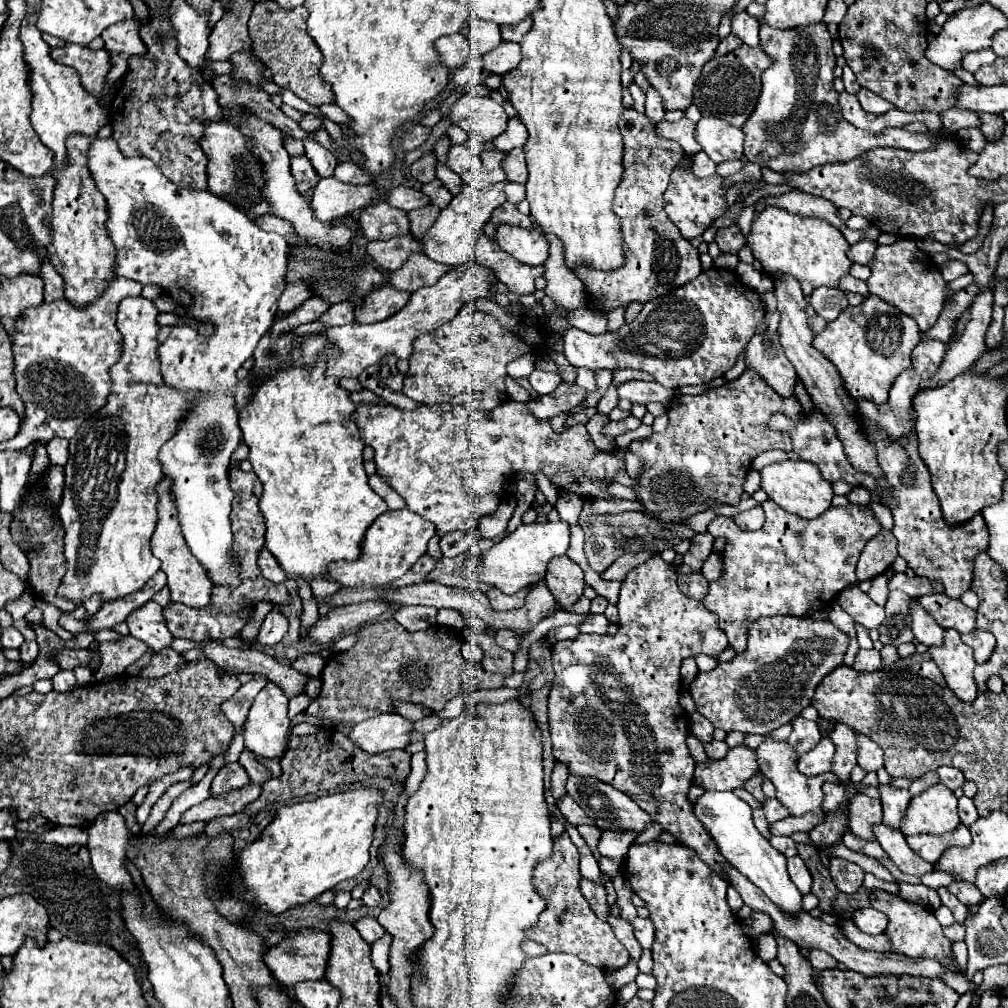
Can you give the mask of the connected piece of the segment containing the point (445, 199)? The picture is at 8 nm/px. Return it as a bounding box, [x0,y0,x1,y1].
[421,179,453,209]

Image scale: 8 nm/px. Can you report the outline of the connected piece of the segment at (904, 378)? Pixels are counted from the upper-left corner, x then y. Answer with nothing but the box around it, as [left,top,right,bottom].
[857,339,989,599]

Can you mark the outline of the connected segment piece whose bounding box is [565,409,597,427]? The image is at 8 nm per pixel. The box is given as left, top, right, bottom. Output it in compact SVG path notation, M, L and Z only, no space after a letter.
M585 409L581 413L575 413L575 415L569 415L567 421L565 421L565 427L573 427L573 425L585 425L593 415L597 413L597 409Z

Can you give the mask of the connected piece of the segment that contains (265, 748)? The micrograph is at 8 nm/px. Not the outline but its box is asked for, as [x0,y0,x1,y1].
[245,683,289,757]

